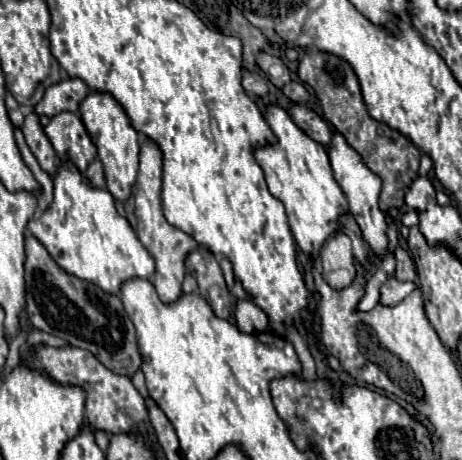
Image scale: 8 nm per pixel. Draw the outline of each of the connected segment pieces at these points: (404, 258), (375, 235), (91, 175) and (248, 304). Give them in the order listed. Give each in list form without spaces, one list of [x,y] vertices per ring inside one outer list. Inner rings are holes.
[[[402,247],[396,249],[396,273],[394,273],[394,277],[398,281],[412,281],[416,277],[414,261],[410,259],[410,255]]]
[[[332,131],[332,141],[328,145],[328,159],[330,159],[330,167],[332,167],[332,173],[334,173],[334,179],[338,181],[338,185],[342,187],[342,191],[344,191],[348,203],[350,203],[350,213],[354,215],[356,223],[362,229],[362,237],[368,241],[370,249],[376,255],[384,257],[386,247],[388,247],[388,237],[386,237],[388,225],[386,225],[384,213],[378,207],[378,195],[380,195],[380,185],[382,185],[380,177],[376,173],[372,173],[364,165],[364,161],[360,159],[360,155],[348,145],[348,141],[344,139],[344,135],[338,133],[338,131]]]
[[[94,159],[94,161],[88,165],[88,169],[86,169],[86,177],[88,177],[88,181],[90,181],[94,187],[100,187],[100,189],[106,187],[104,167],[102,167],[102,161],[100,161],[100,159]]]
[[[235,279],[232,294],[236,301],[238,301],[234,309],[238,327],[244,329],[244,333],[260,333],[260,331],[266,331],[268,325],[270,325],[268,315],[258,305],[254,305],[252,301],[246,301],[246,293],[237,279]]]

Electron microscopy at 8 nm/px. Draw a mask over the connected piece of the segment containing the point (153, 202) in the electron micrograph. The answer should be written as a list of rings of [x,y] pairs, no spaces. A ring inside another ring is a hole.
[[[144,137],[142,145],[140,145],[140,171],[138,171],[138,179],[134,185],[136,219],[138,219],[136,233],[138,233],[138,239],[144,243],[144,247],[148,249],[148,253],[152,255],[152,259],[156,261],[152,285],[156,287],[156,291],[164,303],[172,303],[182,293],[182,281],[184,281],[184,273],[186,273],[184,259],[192,249],[198,249],[200,243],[194,241],[192,237],[188,237],[186,233],[182,233],[180,229],[168,225],[168,221],[162,215],[160,185],[162,185],[162,151],[156,145],[156,141],[152,141],[150,137]]]

